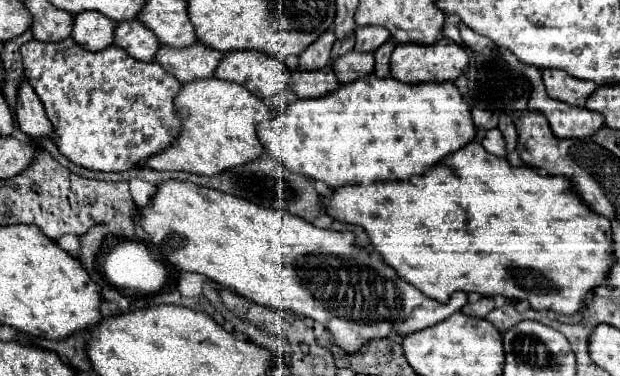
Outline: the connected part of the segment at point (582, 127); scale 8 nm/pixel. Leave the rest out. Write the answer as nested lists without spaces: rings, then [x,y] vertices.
[[[522,66],[522,70],[516,70],[516,74],[528,78],[528,108],[542,112],[558,138],[588,138],[604,126],[604,116],[600,116],[598,112],[576,108],[548,98],[542,82],[542,72],[536,66]]]

